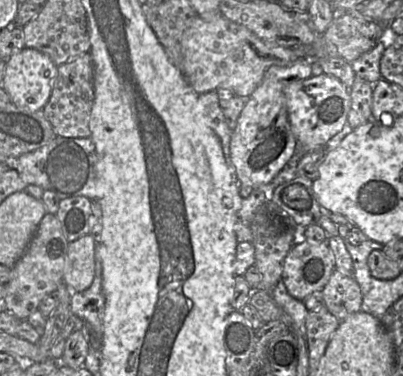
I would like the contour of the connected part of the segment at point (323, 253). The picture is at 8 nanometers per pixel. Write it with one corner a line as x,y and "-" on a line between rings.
301,237
284,260
282,281
297,300
322,290
335,270
334,253
328,242
312,242

